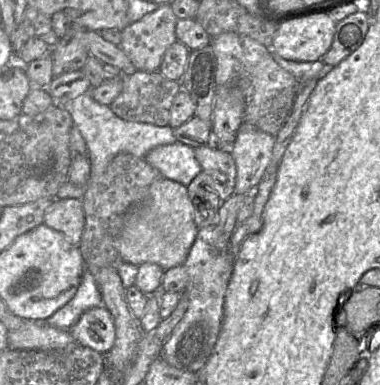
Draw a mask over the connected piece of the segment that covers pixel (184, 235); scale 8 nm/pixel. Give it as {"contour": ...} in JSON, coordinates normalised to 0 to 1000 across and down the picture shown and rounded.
{"contour":[[[421,460],[395,481],[382,517],[326,553],[324,584],[300,636],[321,678],[358,691],[384,681],[408,683],[437,704],[482,688],[518,600],[492,486],[437,460]]]}

